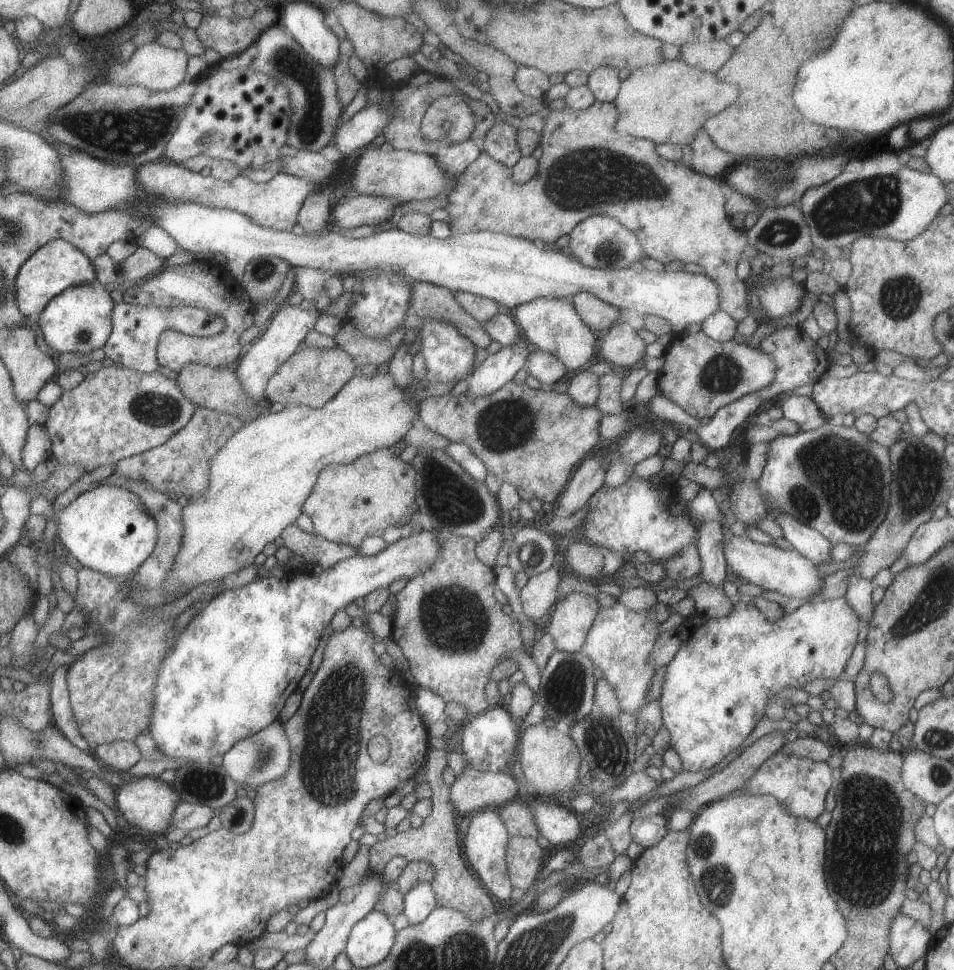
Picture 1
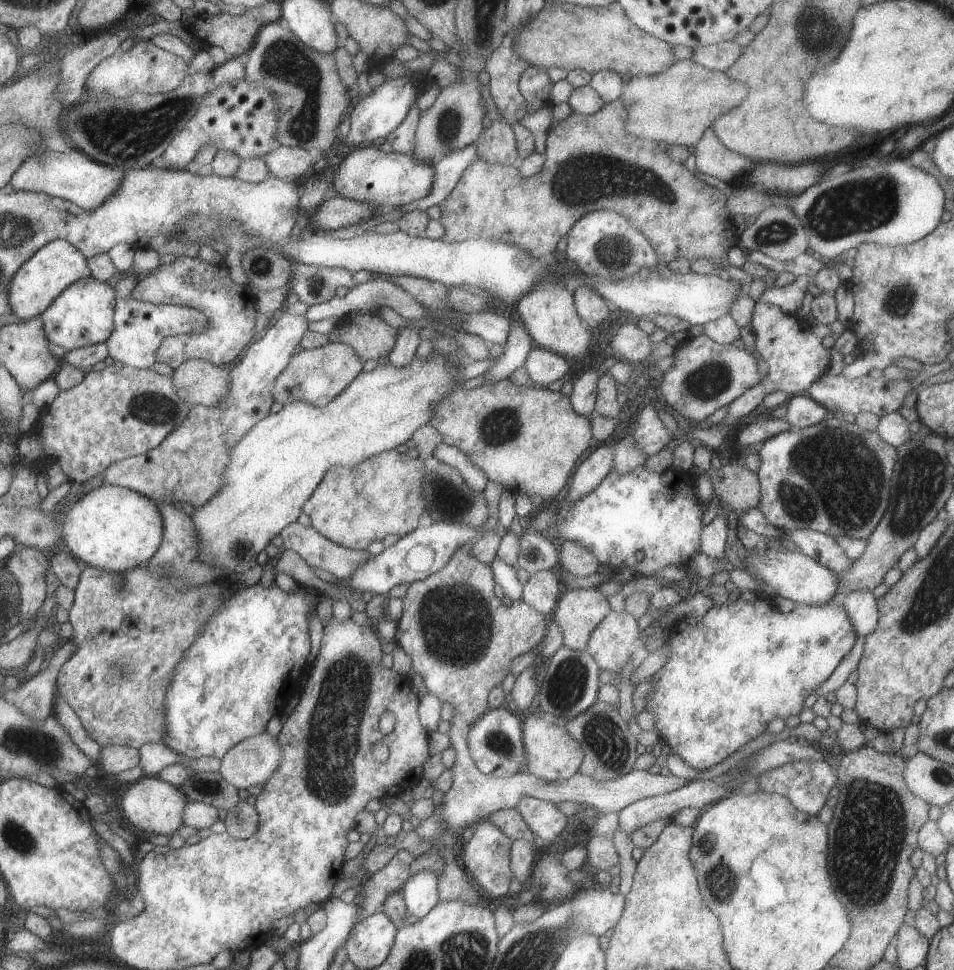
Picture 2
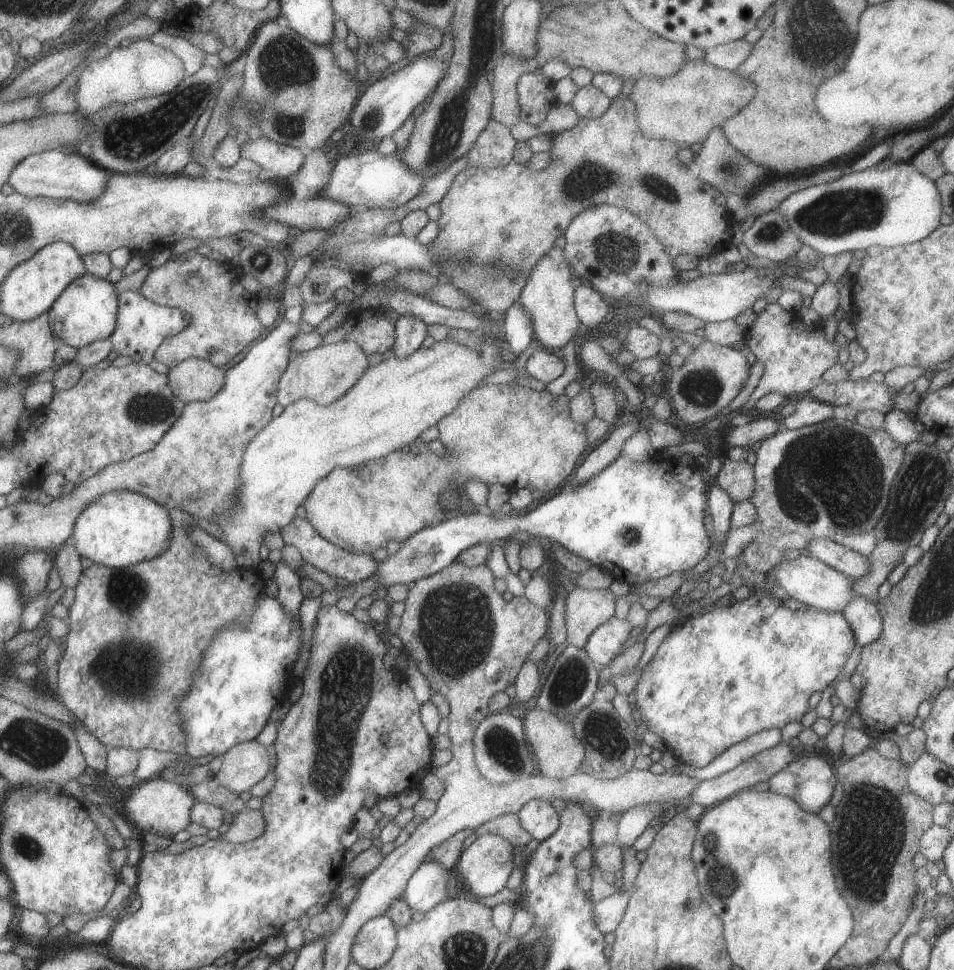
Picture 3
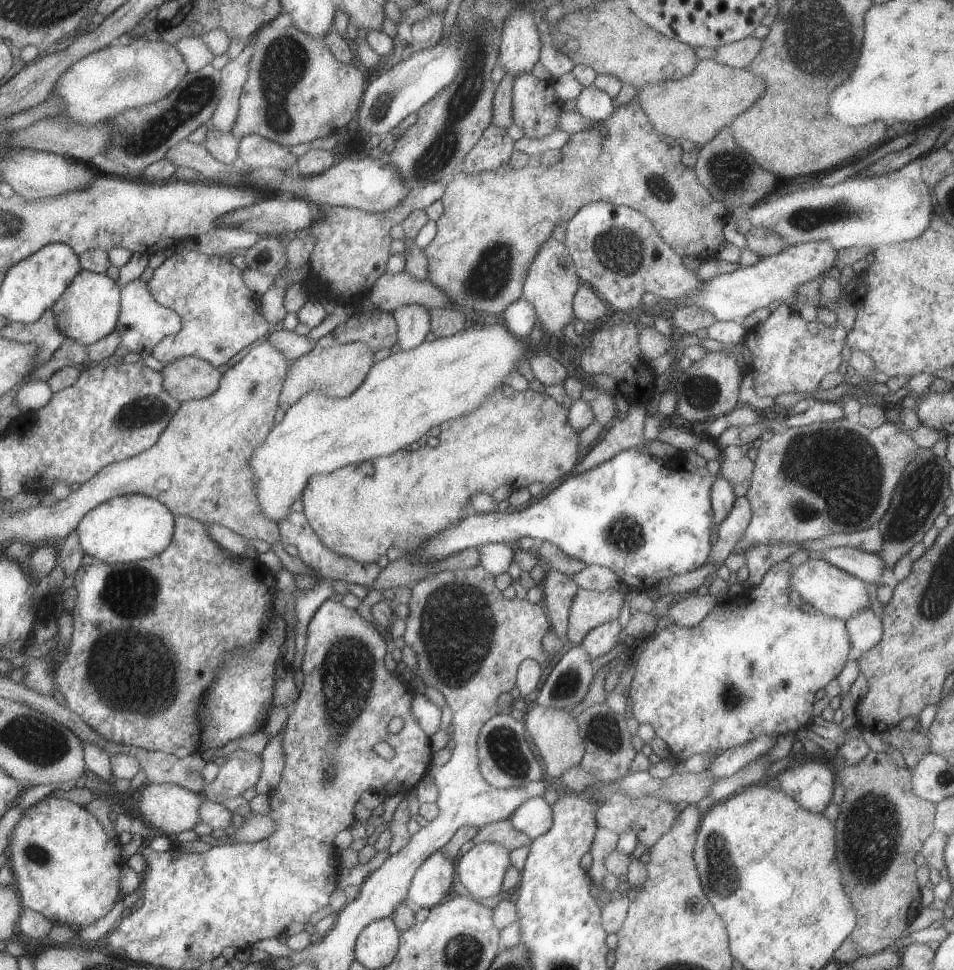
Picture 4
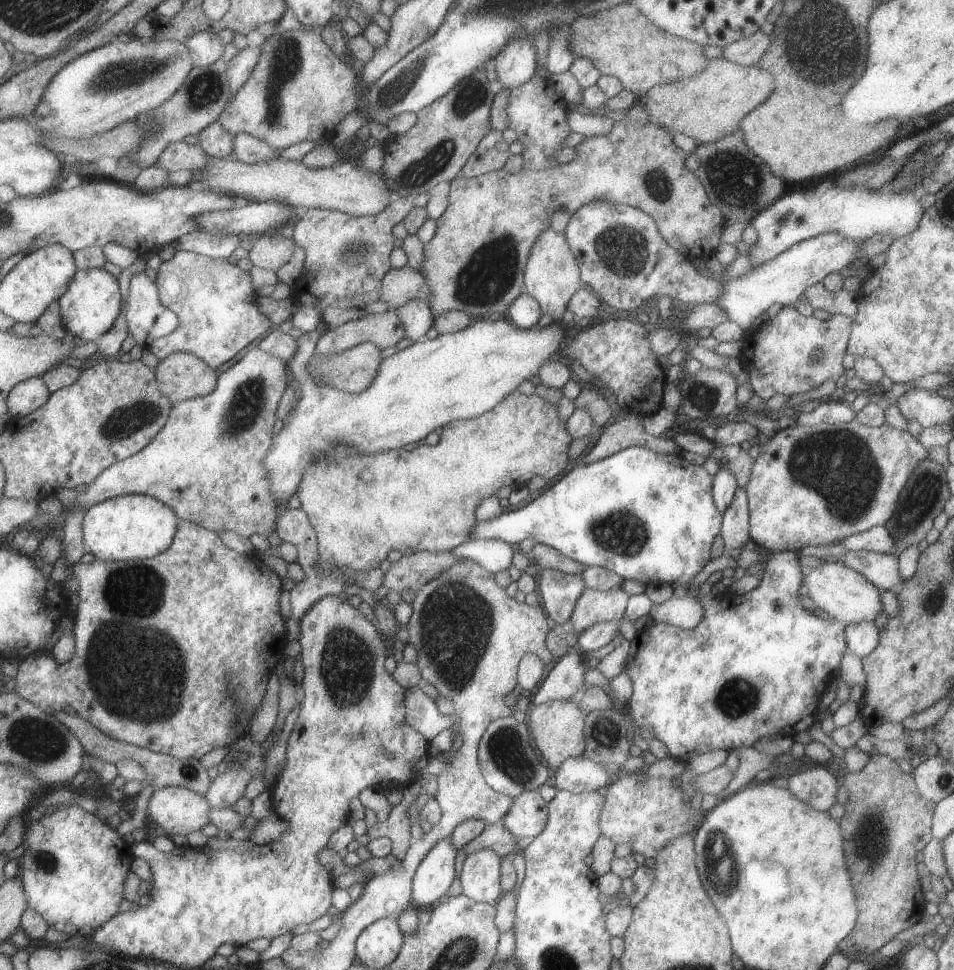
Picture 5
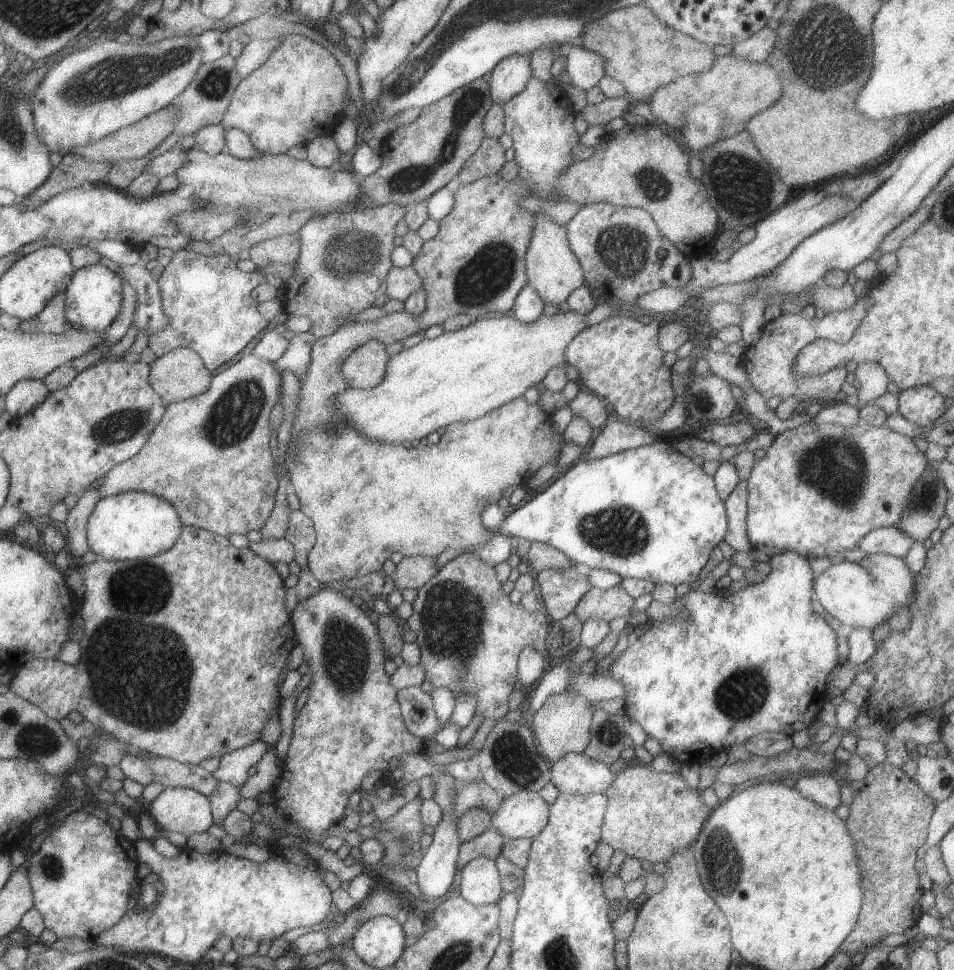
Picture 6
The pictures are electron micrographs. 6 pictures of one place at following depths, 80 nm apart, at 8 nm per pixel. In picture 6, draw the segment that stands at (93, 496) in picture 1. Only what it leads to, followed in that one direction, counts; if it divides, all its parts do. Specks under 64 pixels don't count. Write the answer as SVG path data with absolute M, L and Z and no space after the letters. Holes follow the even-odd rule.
M127 491L101 497L86 522L88 550L108 561L142 559L169 550L182 530L176 510L160 496Z

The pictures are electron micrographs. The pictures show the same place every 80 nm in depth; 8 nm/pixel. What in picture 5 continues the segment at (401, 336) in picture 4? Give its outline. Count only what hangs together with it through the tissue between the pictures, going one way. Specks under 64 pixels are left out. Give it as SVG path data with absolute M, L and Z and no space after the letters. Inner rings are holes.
M411 299L394 310L404 328L404 338L413 343L424 338L425 332L432 326L432 316L428 301Z

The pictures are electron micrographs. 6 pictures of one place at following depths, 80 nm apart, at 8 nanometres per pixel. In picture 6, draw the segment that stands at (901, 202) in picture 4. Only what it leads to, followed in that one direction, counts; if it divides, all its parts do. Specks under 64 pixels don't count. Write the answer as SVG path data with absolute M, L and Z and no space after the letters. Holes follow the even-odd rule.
M810 191L796 199L791 197L786 203L783 203L778 209L769 213L765 218L754 224L756 235L751 238L749 243L745 243L737 249L726 261L719 262L704 256L695 257L689 260L691 269L690 281L682 289L672 289L671 287L661 287L660 289L642 294L637 297L632 304L645 310L645 312L675 312L681 302L687 302L694 295L699 295L704 290L713 287L745 282L755 277L761 277L769 274L788 254L804 239L811 234L822 229L824 226L835 222L839 217L852 211L858 201L839 195L825 196L821 192Z

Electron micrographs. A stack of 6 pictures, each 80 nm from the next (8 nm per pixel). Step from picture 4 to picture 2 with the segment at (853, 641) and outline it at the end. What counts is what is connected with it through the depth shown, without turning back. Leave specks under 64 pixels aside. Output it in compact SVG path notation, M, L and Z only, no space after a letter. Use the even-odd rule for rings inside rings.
M859 589L843 596L840 605L857 636L867 636L878 623L878 608L872 591Z

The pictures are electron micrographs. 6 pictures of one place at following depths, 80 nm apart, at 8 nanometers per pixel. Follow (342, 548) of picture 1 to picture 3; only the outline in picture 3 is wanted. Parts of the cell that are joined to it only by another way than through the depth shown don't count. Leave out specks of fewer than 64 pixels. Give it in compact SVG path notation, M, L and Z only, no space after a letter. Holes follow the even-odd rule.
M295 515L289 523L282 526L278 533L282 536L284 544L290 544L300 552L303 562L314 566L333 578L344 578L349 583L356 583L371 577L377 568L376 560L370 554L350 553L336 547L333 543L325 540L311 526L307 519Z

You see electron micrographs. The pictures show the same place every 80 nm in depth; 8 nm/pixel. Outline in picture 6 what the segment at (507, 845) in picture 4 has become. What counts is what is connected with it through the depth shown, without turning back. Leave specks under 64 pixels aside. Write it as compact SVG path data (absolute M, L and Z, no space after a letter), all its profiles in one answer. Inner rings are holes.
M493 828L475 838L463 841L458 848L456 870L461 870L470 860L477 857L487 857L494 861L507 841L509 841L508 838L500 835Z

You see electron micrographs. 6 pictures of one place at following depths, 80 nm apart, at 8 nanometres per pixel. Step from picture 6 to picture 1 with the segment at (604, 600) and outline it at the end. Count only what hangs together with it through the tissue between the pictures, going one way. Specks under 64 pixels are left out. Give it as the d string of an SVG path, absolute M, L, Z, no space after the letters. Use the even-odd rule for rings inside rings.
M571 591L563 595L555 604L549 614L549 622L545 626L545 630L554 640L556 650L568 653L576 653L583 646L586 639L587 631L591 623L595 620L595 615L602 606L597 602L594 596L583 594L579 591Z

